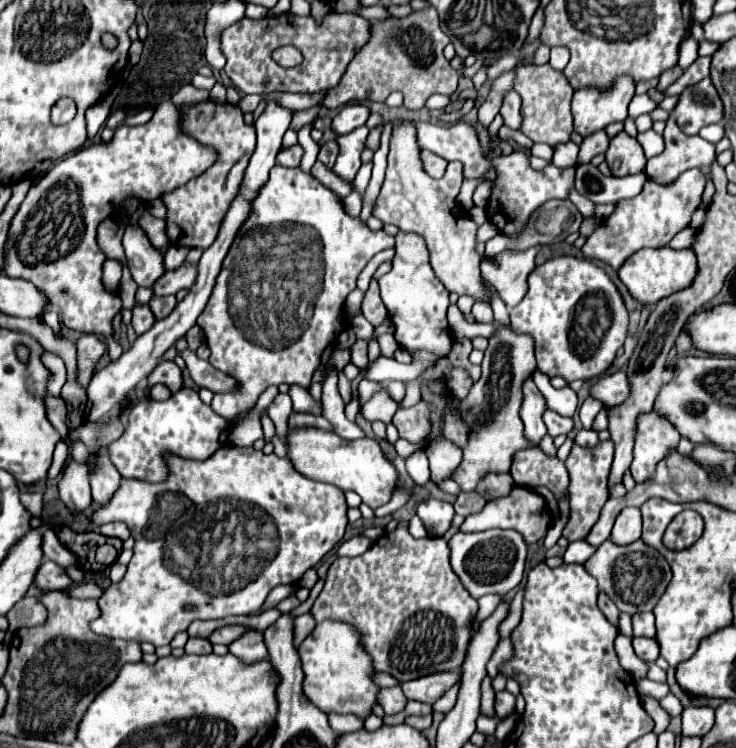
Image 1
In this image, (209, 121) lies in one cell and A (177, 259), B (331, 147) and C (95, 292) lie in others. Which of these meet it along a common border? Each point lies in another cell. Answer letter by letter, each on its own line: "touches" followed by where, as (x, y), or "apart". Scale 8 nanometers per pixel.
A: touches (179, 247)
B: apart
C: touches (196, 176)

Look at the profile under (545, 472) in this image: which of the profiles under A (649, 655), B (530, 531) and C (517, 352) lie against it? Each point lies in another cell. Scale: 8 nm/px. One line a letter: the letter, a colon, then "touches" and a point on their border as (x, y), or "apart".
A: apart
B: touches (525, 485)
C: touches (515, 453)

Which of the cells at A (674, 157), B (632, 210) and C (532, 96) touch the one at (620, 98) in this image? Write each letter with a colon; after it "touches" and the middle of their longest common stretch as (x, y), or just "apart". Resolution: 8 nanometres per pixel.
A: apart
B: apart
C: touches (571, 109)

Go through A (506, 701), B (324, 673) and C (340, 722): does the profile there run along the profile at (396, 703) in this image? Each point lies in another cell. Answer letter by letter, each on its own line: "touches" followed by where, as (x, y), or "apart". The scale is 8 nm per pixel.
A: apart
B: touches (378, 694)
C: apart

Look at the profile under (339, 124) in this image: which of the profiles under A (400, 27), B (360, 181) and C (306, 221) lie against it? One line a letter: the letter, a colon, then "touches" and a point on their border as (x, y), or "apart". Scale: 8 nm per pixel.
A: touches (348, 104)
B: apart
C: apart

